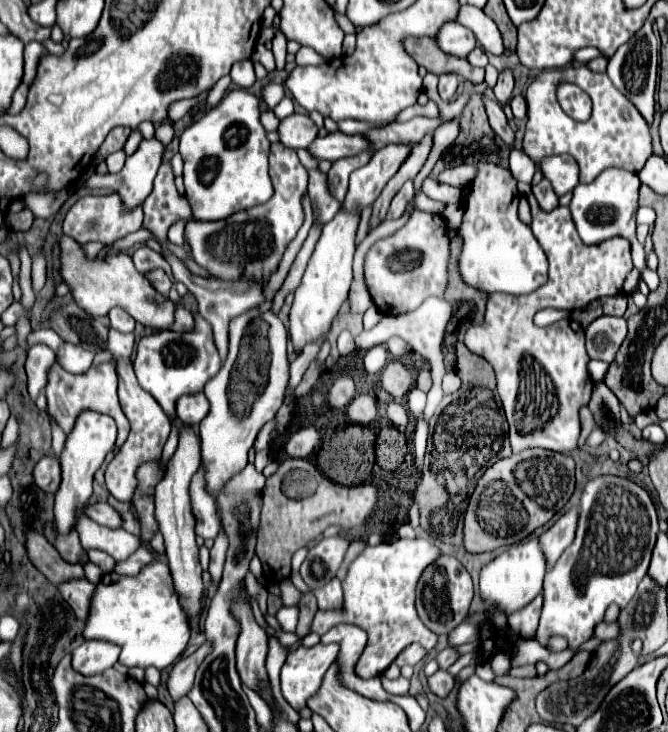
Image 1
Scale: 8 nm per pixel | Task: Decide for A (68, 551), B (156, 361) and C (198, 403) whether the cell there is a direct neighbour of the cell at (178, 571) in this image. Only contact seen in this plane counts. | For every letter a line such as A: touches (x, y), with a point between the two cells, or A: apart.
A: apart
B: touches (174, 452)
C: touches (190, 425)

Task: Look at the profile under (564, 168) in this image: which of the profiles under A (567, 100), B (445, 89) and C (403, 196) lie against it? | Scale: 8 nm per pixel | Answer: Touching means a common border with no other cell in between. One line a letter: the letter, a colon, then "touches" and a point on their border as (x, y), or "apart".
A: apart
B: apart
C: apart

